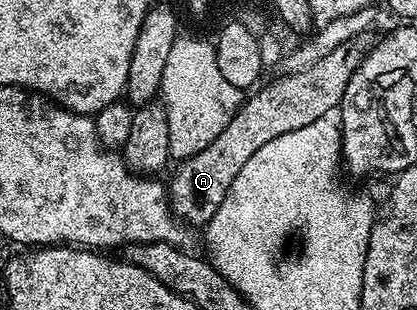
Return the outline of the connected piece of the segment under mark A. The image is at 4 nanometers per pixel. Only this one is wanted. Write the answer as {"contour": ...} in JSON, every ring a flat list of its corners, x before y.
{"contour":[[365,33,351,37,312,69,281,74,281,79,274,80,269,87,261,86,252,93,257,95,249,99,247,96,218,137,211,139,198,153,175,164,176,172,166,183,168,206,173,215,184,221,197,219,200,225,206,225,210,217,218,213,218,205,222,205,222,197,226,197,230,185,234,185,234,177,242,173,242,165,246,165,246,161,250,161,262,145,274,141,274,137,282,137,282,133,302,129,302,125,331,116,332,110,343,104,346,85,350,85,353,73,360,68,360,62,374,46,373,36,370,36]]}

